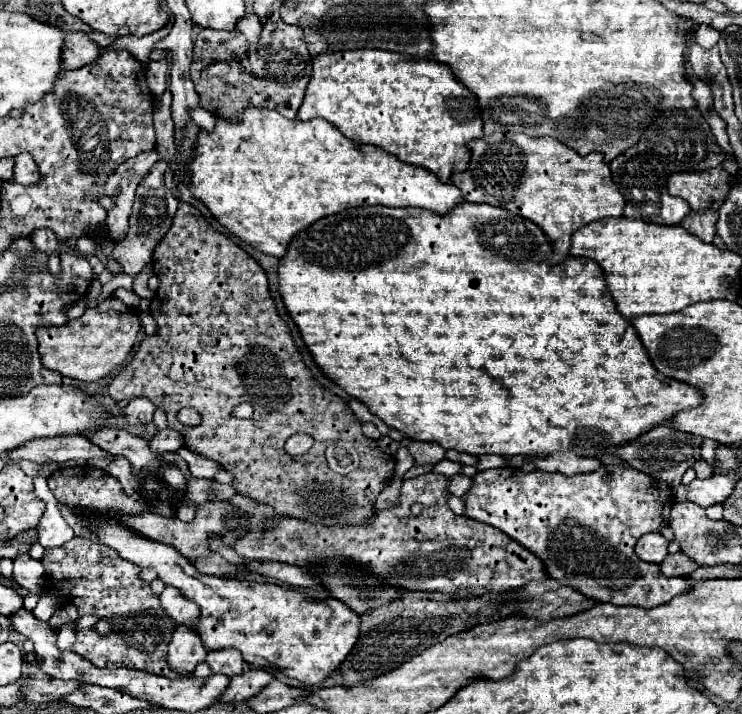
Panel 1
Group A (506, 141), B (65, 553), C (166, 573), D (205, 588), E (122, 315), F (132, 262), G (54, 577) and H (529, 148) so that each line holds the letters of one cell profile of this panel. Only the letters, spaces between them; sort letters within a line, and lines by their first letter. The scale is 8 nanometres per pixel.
A H
B G
C D
E
F

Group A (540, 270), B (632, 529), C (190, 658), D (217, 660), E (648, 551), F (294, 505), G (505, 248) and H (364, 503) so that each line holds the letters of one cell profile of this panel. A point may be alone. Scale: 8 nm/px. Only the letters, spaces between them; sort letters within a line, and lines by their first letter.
A G
B
C
D
E
F H

